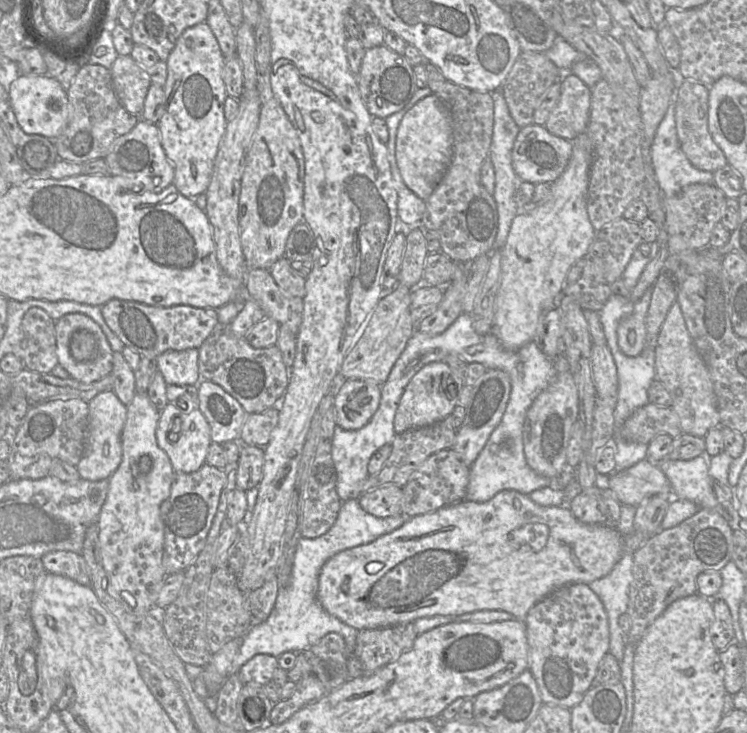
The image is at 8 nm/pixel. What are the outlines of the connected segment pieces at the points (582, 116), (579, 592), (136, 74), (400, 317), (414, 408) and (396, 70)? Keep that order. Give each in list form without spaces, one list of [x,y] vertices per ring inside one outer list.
[[[564,73],[560,98],[544,127],[557,137],[573,141],[586,131],[589,122],[591,89],[576,75]]]
[[[572,583],[537,602],[523,622],[529,648],[529,671],[537,683],[542,703],[573,708],[592,687],[598,666],[609,651],[608,619],[602,602],[587,584]]]
[[[118,55],[110,68],[110,74],[120,104],[128,113],[140,115],[151,85],[148,71],[130,55]]]
[[[398,283],[392,293],[379,299],[367,327],[357,336],[343,360],[339,370],[342,378],[372,381],[380,386],[386,381],[394,363],[416,330],[409,310],[411,291],[412,289]]]
[[[444,361],[424,365],[410,380],[400,399],[394,418],[396,434],[419,427],[430,426],[450,415],[457,405],[464,385],[463,375],[455,372]]]
[[[385,44],[365,50],[357,79],[362,100],[369,113],[383,119],[402,110],[418,89],[413,66],[403,54],[394,52]]]

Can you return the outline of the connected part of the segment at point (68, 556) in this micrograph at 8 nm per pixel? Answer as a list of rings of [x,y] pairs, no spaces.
[[[53,551],[45,554],[41,561],[48,573],[70,578],[84,586],[91,586],[85,559],[71,551]]]

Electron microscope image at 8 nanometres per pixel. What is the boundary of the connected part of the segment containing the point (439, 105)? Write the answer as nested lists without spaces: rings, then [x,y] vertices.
[[[435,95],[419,100],[402,118],[396,135],[395,156],[406,186],[426,201],[447,172],[453,157],[453,128],[447,107]]]

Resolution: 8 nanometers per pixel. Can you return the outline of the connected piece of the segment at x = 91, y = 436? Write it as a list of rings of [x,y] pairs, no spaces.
[[[113,390],[104,391],[89,401],[87,445],[75,466],[80,478],[88,481],[109,479],[122,461],[121,435],[127,418],[125,406]]]

